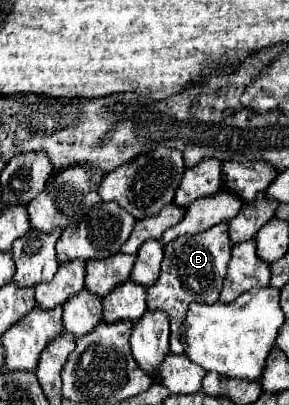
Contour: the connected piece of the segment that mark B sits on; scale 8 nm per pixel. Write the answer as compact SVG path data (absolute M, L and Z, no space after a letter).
M219 222L217 226L193 234L193 236L181 236L169 246L165 246L165 258L161 264L161 274L153 286L147 288L147 308L149 310L165 310L169 314L171 322L171 338L169 338L169 348L171 354L183 354L179 330L181 322L185 318L185 310L191 302L201 302L201 304L213 304L219 300L223 278L225 278L225 268L231 258L231 238L229 238L229 224Z

